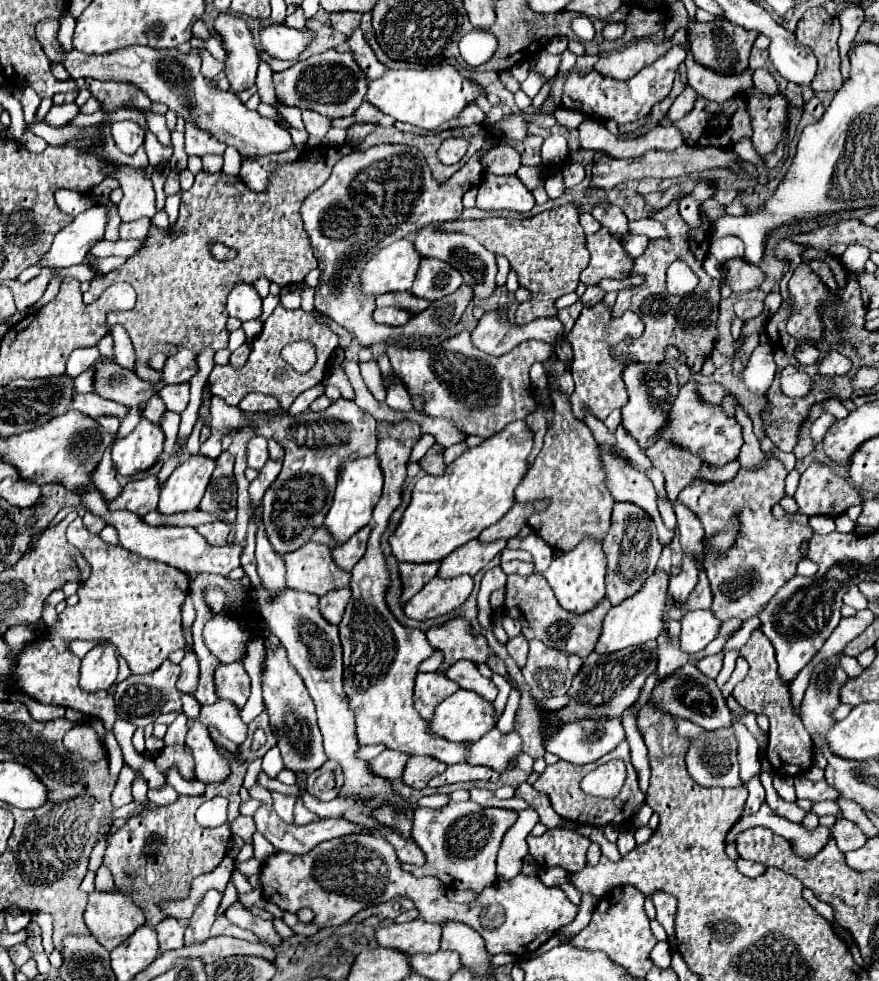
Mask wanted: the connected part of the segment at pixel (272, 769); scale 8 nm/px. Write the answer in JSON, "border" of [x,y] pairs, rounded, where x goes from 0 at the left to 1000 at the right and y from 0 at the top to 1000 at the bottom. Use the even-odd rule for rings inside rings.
{"border":[[[309,765],[309,767],[300,769],[300,773],[298,773],[298,785],[300,785],[307,793],[314,793],[321,783],[323,783],[323,779],[321,779],[321,773],[319,773],[316,767]]]}

